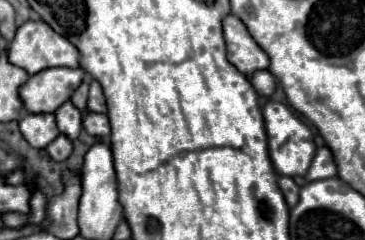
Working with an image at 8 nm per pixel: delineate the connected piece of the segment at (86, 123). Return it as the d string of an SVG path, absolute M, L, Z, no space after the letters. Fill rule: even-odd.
M87 113L83 117L83 129L95 137L109 137L109 133L111 133L109 119L101 113Z

